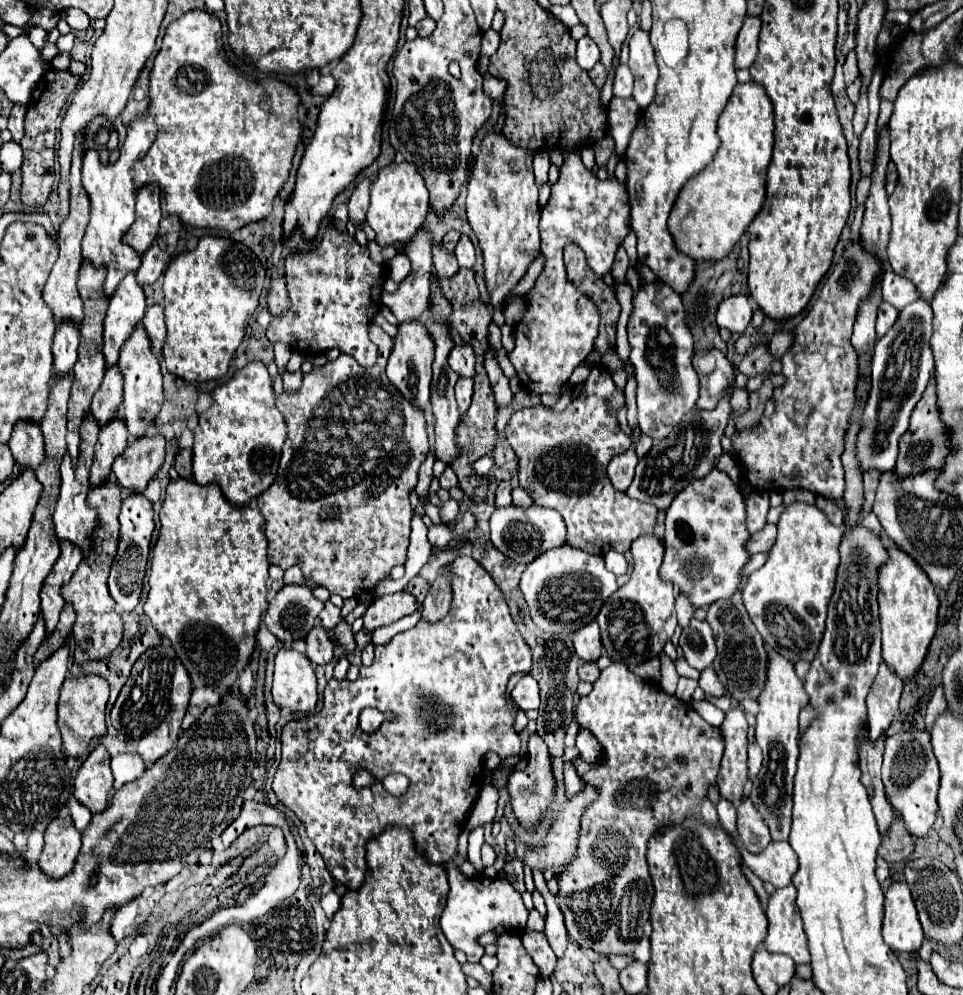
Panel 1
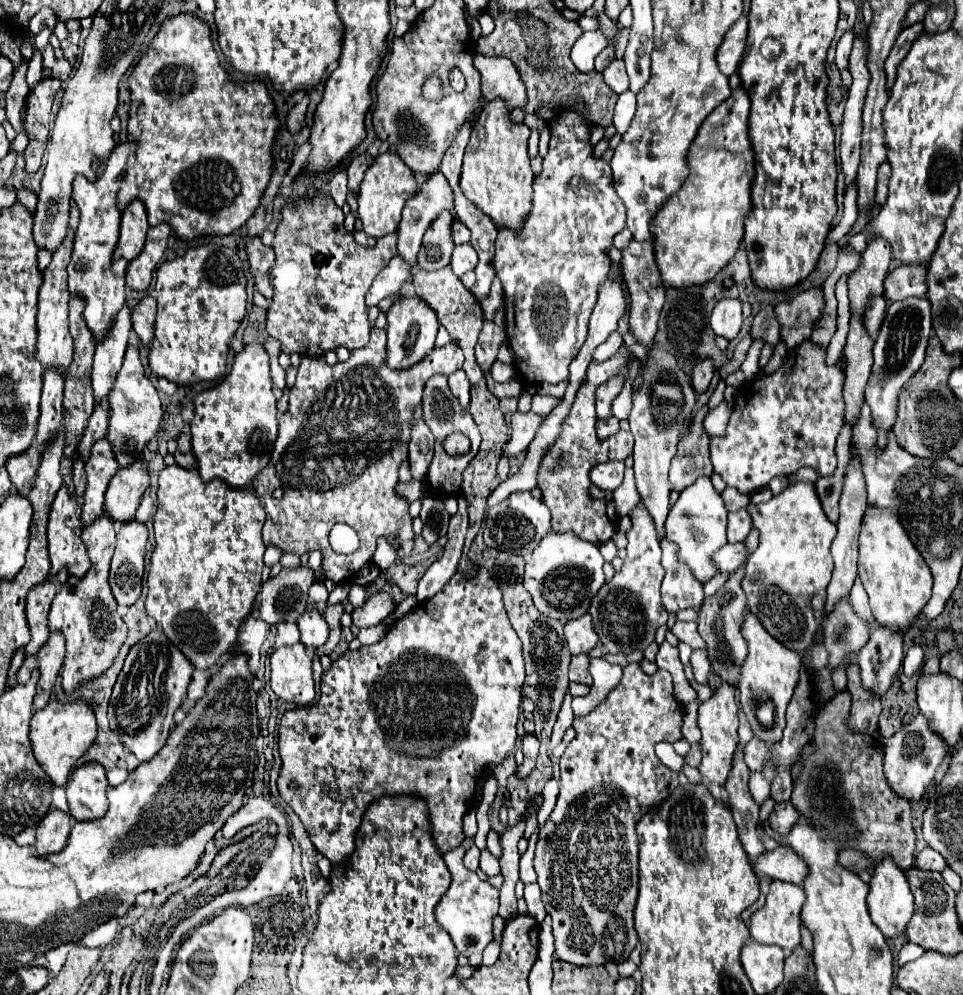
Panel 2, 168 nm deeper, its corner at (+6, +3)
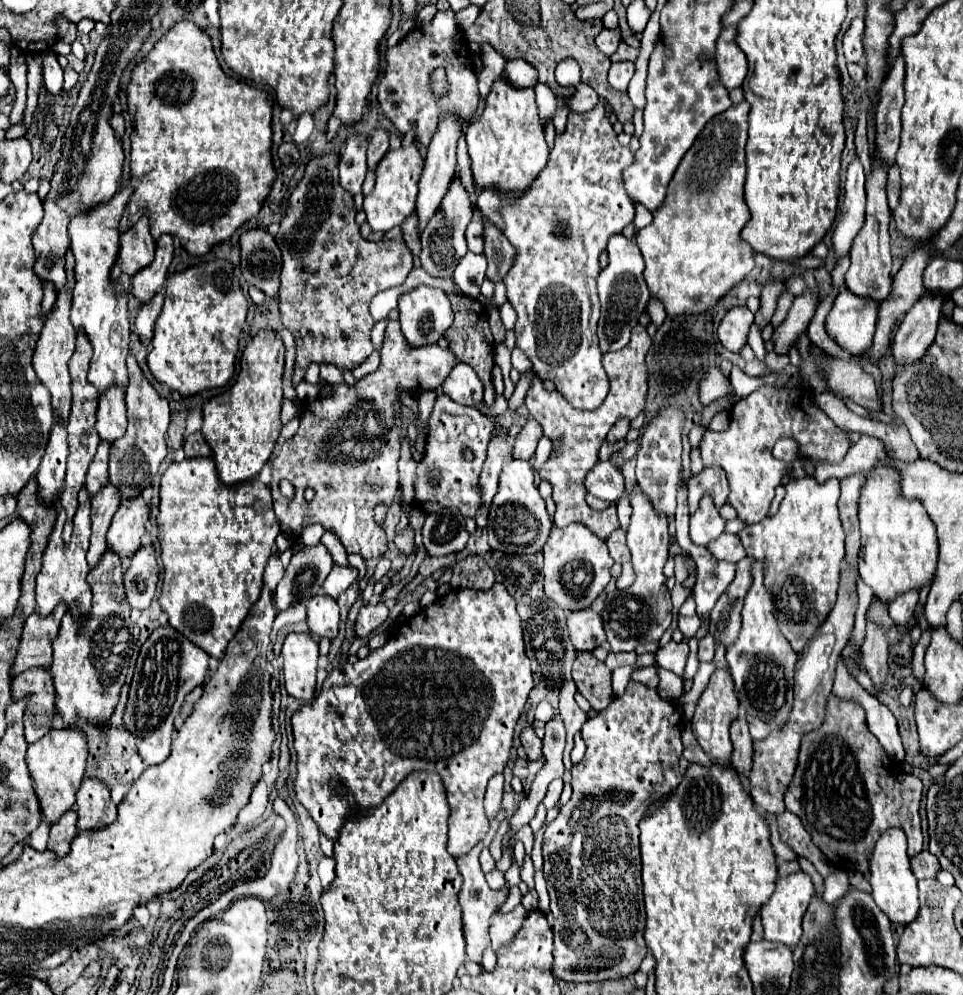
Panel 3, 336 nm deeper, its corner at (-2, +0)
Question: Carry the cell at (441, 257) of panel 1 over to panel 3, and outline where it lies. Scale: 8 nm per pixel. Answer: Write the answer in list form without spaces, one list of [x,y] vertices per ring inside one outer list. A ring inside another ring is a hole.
[[[453,179],[447,195],[443,197],[443,203],[439,207],[439,213],[435,219],[431,219],[427,231],[421,235],[421,267],[431,275],[431,277],[441,277],[441,279],[451,279],[453,269],[457,267],[459,259],[467,253],[467,243],[465,243],[465,227],[469,225],[473,217],[471,205],[467,203],[467,193],[463,187],[459,187],[459,179]]]

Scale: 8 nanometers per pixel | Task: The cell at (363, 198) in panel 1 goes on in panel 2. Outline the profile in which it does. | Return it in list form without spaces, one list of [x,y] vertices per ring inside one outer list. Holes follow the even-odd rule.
[[[365,154],[355,156],[355,158],[351,160],[351,164],[347,166],[347,174],[349,174],[349,188],[351,188],[351,190],[359,190],[359,184],[361,184],[361,180],[363,180],[363,174],[365,174],[367,166],[369,166],[369,160],[367,160],[367,156],[365,156]]]

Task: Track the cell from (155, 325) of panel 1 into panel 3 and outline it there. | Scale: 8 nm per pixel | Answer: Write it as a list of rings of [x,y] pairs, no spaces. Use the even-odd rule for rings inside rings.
[[[157,293],[149,303],[145,303],[141,307],[141,311],[135,319],[135,329],[137,329],[137,333],[141,337],[141,343],[145,347],[151,345],[151,341],[153,341],[153,327],[155,327],[155,321],[157,321],[159,313],[161,313],[161,307],[163,307],[163,295]]]

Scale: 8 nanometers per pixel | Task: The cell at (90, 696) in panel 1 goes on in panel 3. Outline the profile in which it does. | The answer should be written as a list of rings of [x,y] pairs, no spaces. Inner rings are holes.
[[[73,727],[53,729],[27,749],[27,767],[31,771],[33,783],[37,787],[39,803],[43,809],[43,817],[49,823],[55,823],[65,811],[75,805],[75,793],[85,775],[85,763],[89,755],[87,735]]]

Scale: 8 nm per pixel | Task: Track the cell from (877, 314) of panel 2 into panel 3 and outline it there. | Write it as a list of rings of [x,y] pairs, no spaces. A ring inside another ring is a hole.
[[[841,291],[825,321],[829,337],[851,355],[867,351],[873,345],[879,305],[875,299]]]

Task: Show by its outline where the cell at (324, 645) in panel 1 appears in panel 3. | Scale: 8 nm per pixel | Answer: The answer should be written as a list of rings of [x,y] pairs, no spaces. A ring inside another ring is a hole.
[[[315,595],[307,603],[307,623],[313,637],[335,639],[339,631],[339,607],[335,599],[327,595]]]

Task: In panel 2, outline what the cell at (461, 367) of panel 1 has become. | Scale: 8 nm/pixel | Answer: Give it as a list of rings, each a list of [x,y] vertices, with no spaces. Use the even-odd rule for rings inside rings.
[[[373,330],[367,346],[353,350],[351,358],[347,362],[339,362],[337,366],[329,366],[323,358],[303,358],[297,370],[295,386],[289,392],[289,410],[279,414],[279,436],[271,452],[271,460],[259,472],[255,484],[255,494],[267,512],[263,542],[277,544],[283,552],[295,552],[299,556],[303,552],[321,550],[325,576],[335,584],[355,578],[355,574],[371,562],[379,536],[387,536],[391,546],[399,546],[403,540],[415,538],[411,530],[409,504],[399,500],[395,494],[395,484],[399,482],[399,464],[409,456],[407,444],[413,410],[421,404],[425,382],[431,376],[447,376],[463,366],[461,348],[457,348],[455,342],[449,342],[443,348],[435,346],[431,356],[425,356],[419,364],[415,364],[415,368],[395,372],[393,368],[387,368],[385,340],[385,330]],[[275,488],[283,488],[283,500],[273,498]],[[337,522],[345,522],[357,532],[361,548],[355,554],[341,556],[331,550],[329,532]]]

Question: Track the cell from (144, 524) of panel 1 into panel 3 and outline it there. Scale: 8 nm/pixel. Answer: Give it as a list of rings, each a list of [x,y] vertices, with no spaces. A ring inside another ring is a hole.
[[[143,545],[129,557],[129,567],[125,569],[125,593],[127,603],[135,609],[147,609],[157,587],[157,559],[153,545]]]

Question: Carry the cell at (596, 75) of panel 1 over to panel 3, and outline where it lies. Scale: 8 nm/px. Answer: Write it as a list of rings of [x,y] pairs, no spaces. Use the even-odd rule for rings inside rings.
[[[621,43],[619,49],[617,49],[617,53],[615,53],[611,59],[613,59],[613,61],[635,61],[637,55],[639,55],[639,49]]]

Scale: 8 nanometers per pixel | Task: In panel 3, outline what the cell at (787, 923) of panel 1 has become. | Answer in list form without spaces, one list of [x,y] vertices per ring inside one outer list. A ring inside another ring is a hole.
[[[799,871],[789,877],[779,877],[775,893],[771,899],[761,907],[761,919],[763,919],[763,929],[765,929],[765,939],[767,941],[779,941],[785,943],[787,947],[795,947],[801,939],[801,919],[807,913],[809,901],[813,897],[813,883],[807,873]]]

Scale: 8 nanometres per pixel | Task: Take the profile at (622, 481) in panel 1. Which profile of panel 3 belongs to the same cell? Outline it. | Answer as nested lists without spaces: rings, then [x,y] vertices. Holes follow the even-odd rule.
[[[601,461],[589,471],[585,479],[585,487],[591,495],[615,503],[625,493],[625,479],[621,469],[615,467],[615,463]]]

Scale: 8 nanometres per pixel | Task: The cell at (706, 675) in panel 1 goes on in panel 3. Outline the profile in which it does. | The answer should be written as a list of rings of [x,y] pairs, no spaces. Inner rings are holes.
[[[705,635],[705,637],[699,641],[699,661],[701,661],[701,663],[713,661],[713,653],[715,653],[715,641],[713,641],[711,635]]]

